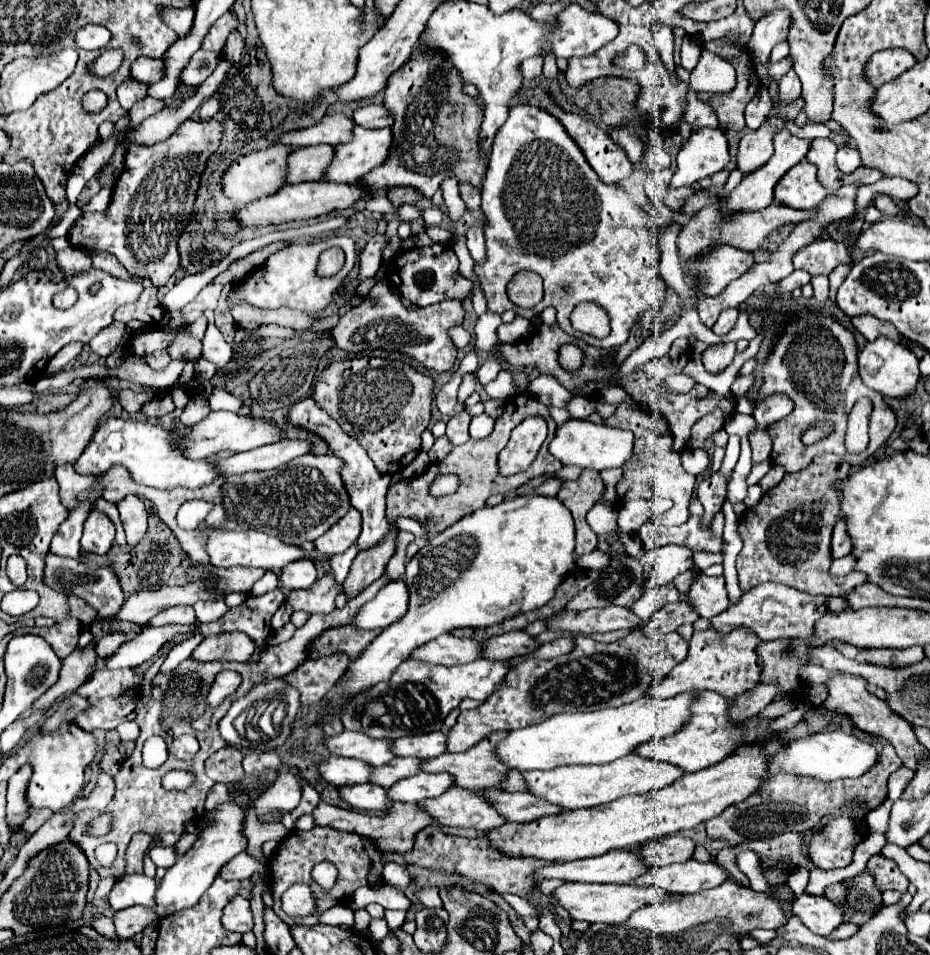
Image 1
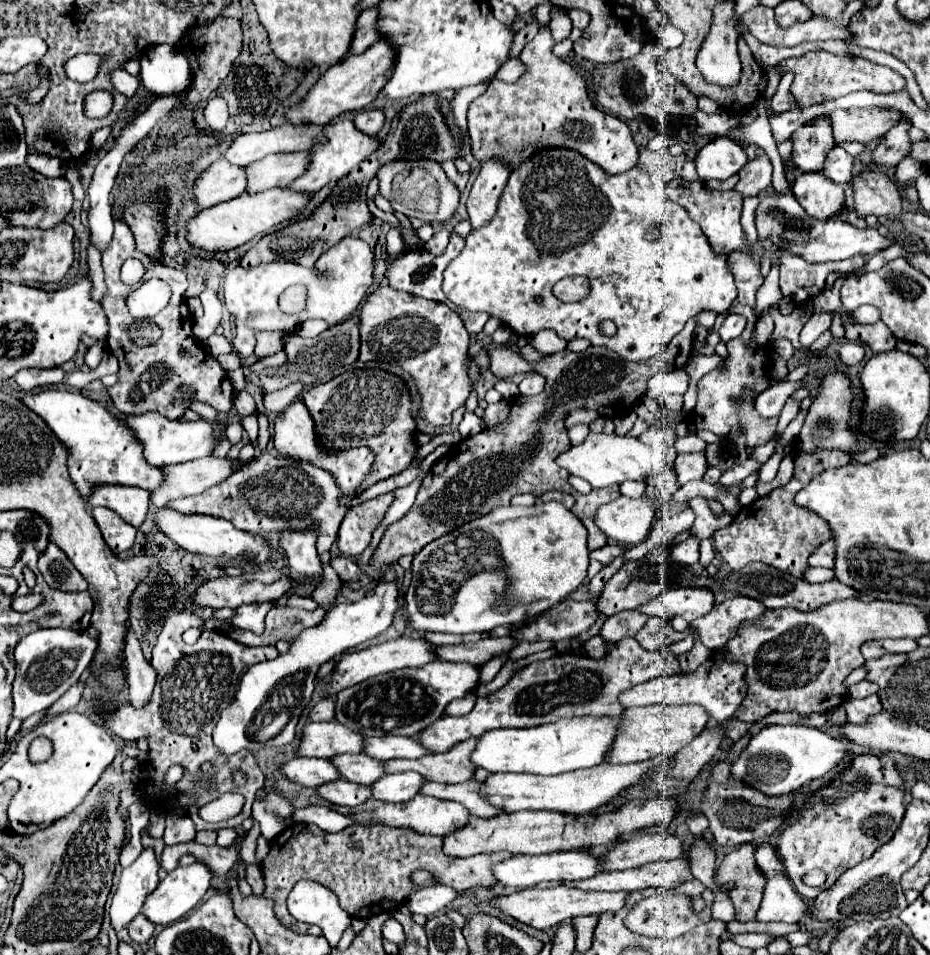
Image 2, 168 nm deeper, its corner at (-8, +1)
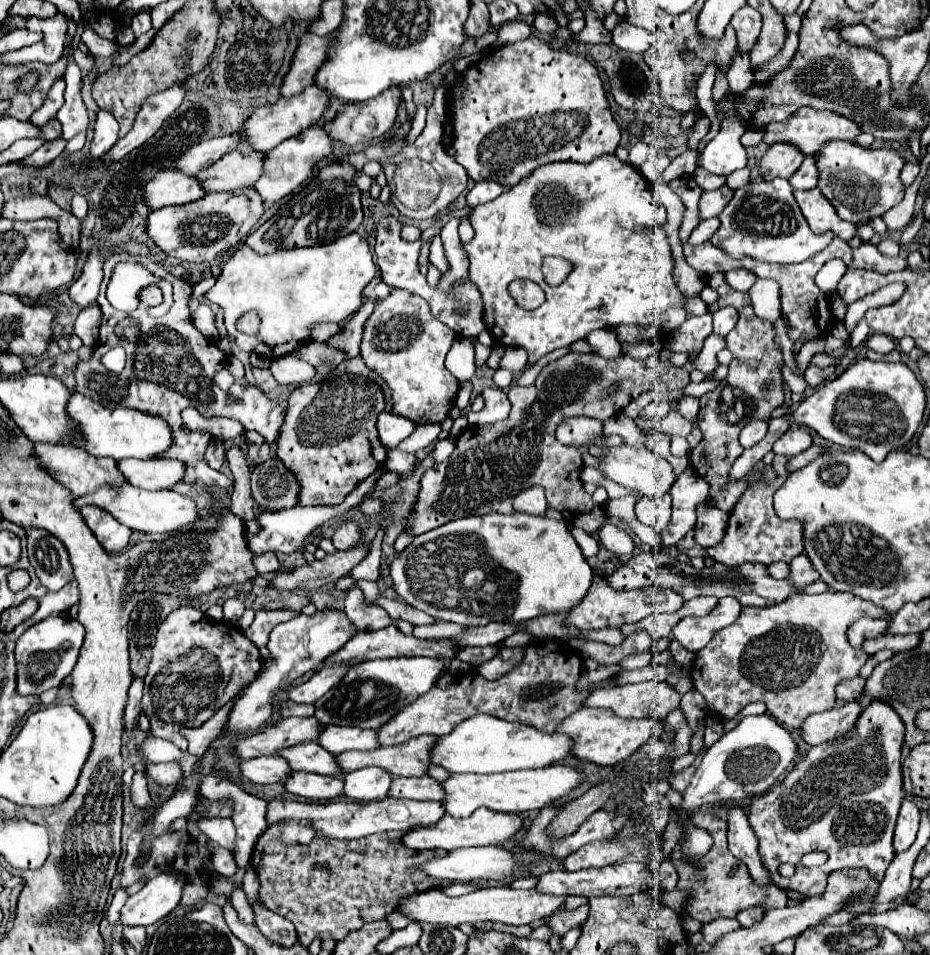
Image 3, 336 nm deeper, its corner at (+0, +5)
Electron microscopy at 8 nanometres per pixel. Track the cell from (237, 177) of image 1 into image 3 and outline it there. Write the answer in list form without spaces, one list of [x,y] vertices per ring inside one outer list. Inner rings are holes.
[[[181,170],[159,172],[153,180],[145,184],[145,202],[149,208],[159,210],[163,206],[181,206],[203,198],[207,192],[197,176],[185,174]]]

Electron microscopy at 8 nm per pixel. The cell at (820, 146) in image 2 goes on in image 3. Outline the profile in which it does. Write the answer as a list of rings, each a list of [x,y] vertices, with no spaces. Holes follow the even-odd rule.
[[[777,142],[763,156],[761,174],[765,174],[765,180],[773,180],[773,176],[789,178],[795,174],[795,170],[799,170],[803,158],[805,156],[797,146],[789,142]]]

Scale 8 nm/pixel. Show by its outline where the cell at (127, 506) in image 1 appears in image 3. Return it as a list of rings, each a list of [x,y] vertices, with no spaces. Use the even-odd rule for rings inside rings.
[[[35,444],[37,448],[37,456],[41,460],[41,466],[53,476],[57,478],[65,488],[69,488],[73,492],[73,496],[81,498],[87,494],[97,492],[103,486],[113,486],[113,484],[127,484],[127,478],[121,474],[121,470],[117,468],[115,460],[109,458],[97,458],[89,452],[83,452],[79,448],[73,446],[51,446],[51,444]]]

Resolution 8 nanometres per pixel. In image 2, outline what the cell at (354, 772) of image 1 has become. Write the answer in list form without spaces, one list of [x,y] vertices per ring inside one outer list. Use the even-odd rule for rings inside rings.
[[[293,758],[281,764],[279,770],[287,780],[313,788],[341,778],[337,768],[329,760],[321,760],[321,758]]]

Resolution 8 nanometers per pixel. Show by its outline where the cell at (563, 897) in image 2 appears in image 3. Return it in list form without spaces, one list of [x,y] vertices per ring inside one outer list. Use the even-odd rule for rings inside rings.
[[[509,886],[481,888],[457,898],[445,896],[441,890],[433,888],[433,890],[419,892],[401,900],[399,910],[403,910],[415,922],[431,922],[431,924],[445,924],[445,926],[457,926],[461,922],[475,924],[475,922],[485,922],[485,920],[521,926],[521,924],[531,924],[535,920],[553,916],[565,904],[565,900],[567,896],[547,896],[543,892],[533,892],[533,890],[513,890]]]

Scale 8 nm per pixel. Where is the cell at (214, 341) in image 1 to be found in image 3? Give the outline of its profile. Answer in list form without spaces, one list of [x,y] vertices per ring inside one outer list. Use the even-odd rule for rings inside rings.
[[[224,368],[220,372],[214,375],[213,381],[217,384],[222,390],[227,391],[230,386],[235,382],[235,379],[229,373],[229,371]]]

